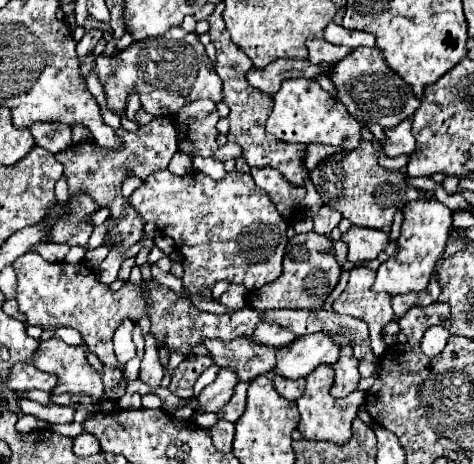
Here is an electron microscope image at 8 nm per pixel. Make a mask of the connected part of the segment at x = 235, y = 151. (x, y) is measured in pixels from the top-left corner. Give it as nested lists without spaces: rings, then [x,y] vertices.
[[[226,143],[224,147],[216,149],[212,157],[214,157],[216,161],[228,161],[228,159],[238,159],[240,153],[242,153],[242,149],[240,149],[238,145],[230,145],[230,143]]]

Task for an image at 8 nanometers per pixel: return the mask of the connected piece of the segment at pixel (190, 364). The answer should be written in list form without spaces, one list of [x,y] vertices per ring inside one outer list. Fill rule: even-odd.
[[[192,357],[192,361],[182,361],[182,365],[178,365],[178,369],[172,375],[170,381],[170,391],[178,397],[190,399],[192,397],[192,387],[198,379],[198,375],[202,371],[206,371],[212,365],[212,357]]]

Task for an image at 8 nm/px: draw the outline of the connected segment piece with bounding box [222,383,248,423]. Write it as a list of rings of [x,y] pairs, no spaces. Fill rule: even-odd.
[[[238,383],[238,385],[236,385],[232,399],[230,399],[230,401],[228,401],[228,405],[224,407],[222,419],[226,419],[226,421],[232,421],[232,423],[236,423],[236,421],[238,421],[238,417],[244,413],[246,389],[248,389],[248,383]]]

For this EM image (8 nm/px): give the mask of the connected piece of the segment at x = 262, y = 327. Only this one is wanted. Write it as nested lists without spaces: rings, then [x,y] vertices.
[[[260,323],[254,331],[252,337],[256,343],[262,345],[270,345],[270,347],[286,347],[290,341],[296,339],[294,333],[288,333],[286,329],[278,327],[278,325],[270,325],[270,323]]]

